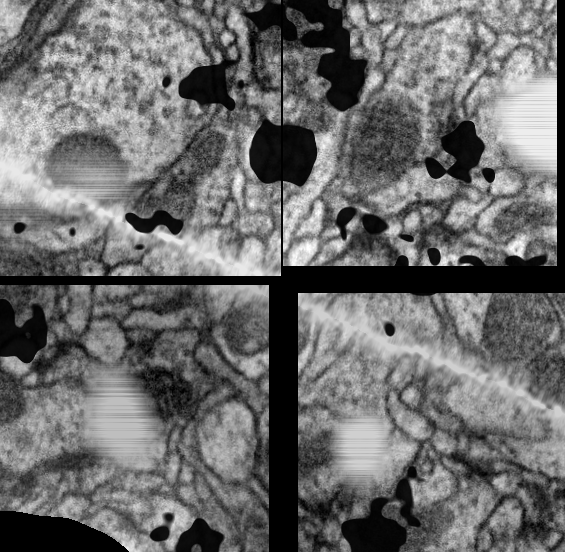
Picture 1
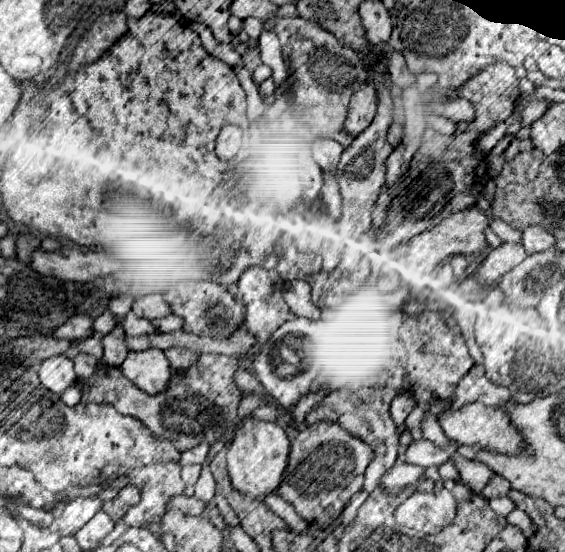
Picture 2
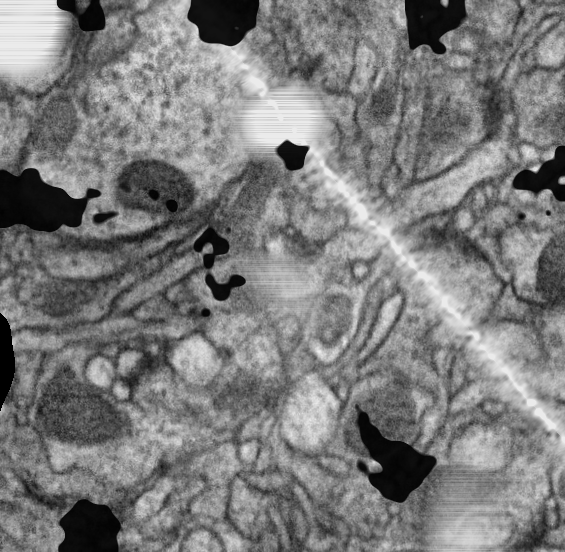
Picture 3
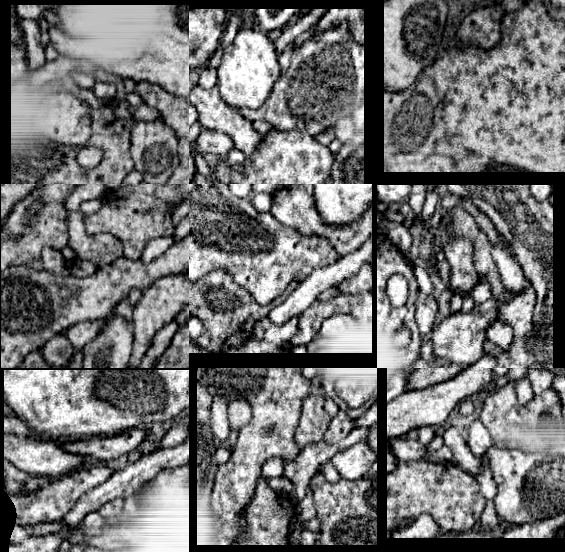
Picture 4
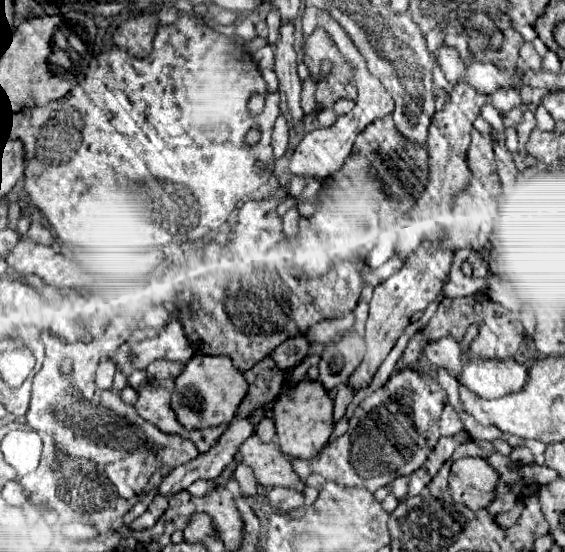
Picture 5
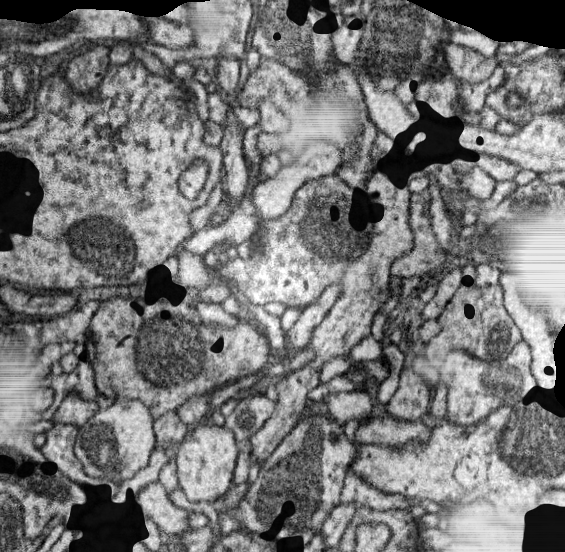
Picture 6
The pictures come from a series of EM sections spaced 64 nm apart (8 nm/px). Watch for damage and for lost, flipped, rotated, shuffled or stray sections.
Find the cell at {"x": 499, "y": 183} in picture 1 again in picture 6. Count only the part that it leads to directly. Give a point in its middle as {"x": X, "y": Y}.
{"x": 487, "y": 276}

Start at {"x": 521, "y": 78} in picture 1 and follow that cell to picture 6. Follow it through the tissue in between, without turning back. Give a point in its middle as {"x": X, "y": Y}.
{"x": 501, "y": 170}

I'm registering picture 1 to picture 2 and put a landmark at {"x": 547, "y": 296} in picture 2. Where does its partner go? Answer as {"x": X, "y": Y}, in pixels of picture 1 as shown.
{"x": 514, "y": 240}

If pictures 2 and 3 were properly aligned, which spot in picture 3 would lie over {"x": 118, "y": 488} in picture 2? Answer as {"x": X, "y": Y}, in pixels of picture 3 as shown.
{"x": 181, "y": 476}

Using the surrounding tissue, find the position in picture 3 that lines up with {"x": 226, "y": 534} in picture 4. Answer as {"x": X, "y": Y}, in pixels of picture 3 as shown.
{"x": 425, "y": 132}

